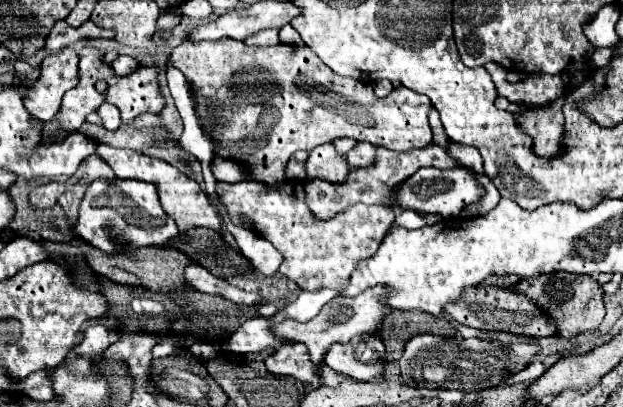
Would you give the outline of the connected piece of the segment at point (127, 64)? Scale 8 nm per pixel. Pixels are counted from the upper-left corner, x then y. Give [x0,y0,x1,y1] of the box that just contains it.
[112,56,140,76]

